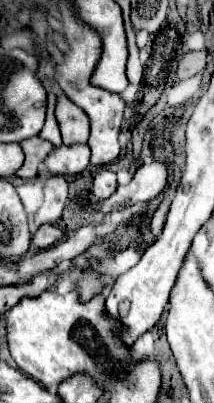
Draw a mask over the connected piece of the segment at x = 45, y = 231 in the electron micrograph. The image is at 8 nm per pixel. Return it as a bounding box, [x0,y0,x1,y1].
[32,225,62,249]

